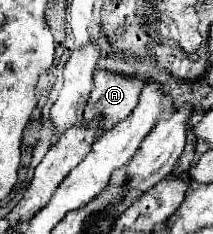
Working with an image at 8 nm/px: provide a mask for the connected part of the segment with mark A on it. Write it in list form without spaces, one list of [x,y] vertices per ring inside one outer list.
[[[94,70],[94,88],[84,110],[84,120],[102,116],[102,130],[116,120],[124,120],[138,104],[138,96],[144,88],[142,76],[128,76],[110,70]]]

